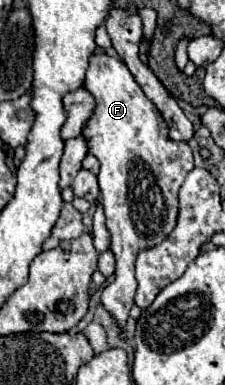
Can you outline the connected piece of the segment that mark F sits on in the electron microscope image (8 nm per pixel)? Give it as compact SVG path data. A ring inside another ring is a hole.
M106 51L92 53L90 67L84 79L84 89L92 93L96 107L92 117L84 123L82 135L88 141L88 151L96 155L96 159L100 161L98 183L102 191L106 227L110 231L110 251L114 253L116 259L116 273L114 273L116 279L102 291L102 305L114 315L120 327L124 327L136 295L136 277L134 277L136 257L140 251L160 245L160 241L164 241L164 237L168 237L168 233L172 233L172 229L176 227L178 191L186 175L194 169L194 157L186 141L172 141L168 137L168 125L162 113L156 109L156 105L152 105L152 101L148 101L140 85L132 77L130 69L118 57L112 57Z

